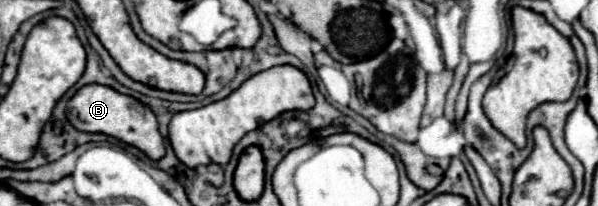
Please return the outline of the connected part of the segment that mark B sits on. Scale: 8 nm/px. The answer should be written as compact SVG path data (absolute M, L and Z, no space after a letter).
M85 85L85 87L81 87L67 105L67 119L71 121L71 125L77 131L105 133L109 137L115 137L123 143L129 143L129 145L141 149L153 161L157 161L165 155L163 137L157 129L157 119L155 119L153 111L147 105L143 105L141 101L137 101L129 95L123 95L123 93L119 93L107 85Z

